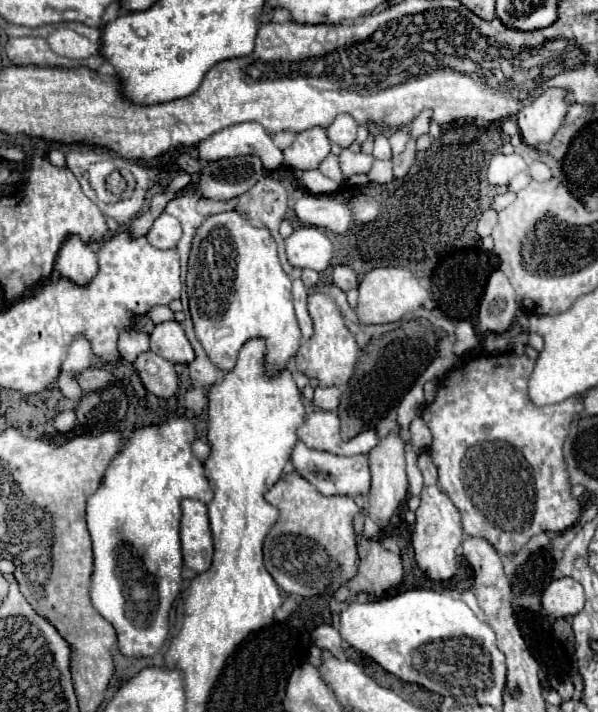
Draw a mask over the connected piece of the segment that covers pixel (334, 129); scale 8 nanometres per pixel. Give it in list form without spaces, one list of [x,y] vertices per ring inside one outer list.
[[[338,115],[336,121],[326,129],[328,139],[340,147],[350,147],[356,139],[356,121],[350,115]]]

